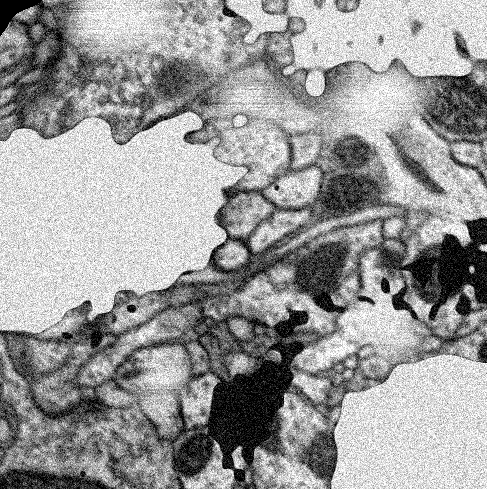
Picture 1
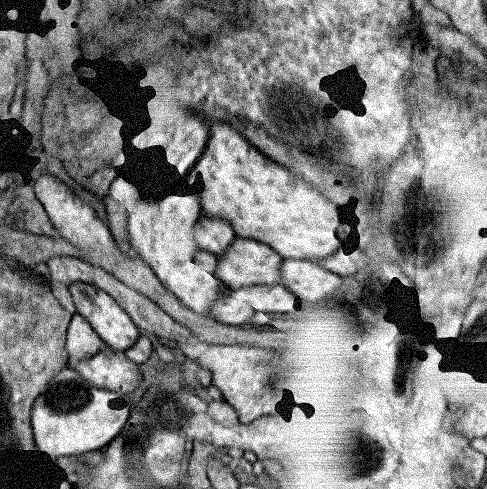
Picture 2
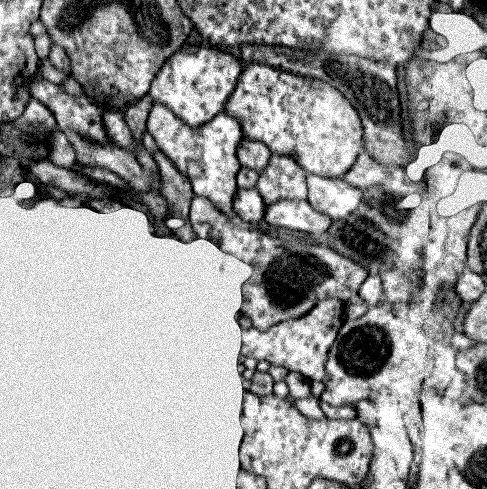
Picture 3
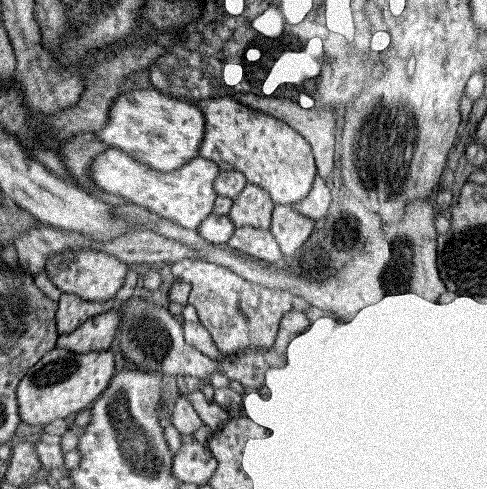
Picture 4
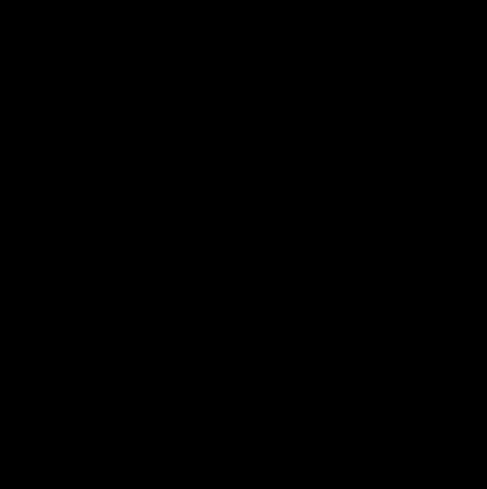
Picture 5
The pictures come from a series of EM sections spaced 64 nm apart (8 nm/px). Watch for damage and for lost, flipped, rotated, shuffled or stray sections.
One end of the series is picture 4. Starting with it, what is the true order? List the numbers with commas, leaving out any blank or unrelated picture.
4, 2, 1, 3

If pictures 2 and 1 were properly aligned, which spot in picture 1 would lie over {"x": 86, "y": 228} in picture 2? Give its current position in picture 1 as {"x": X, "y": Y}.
{"x": 76, "y": 318}

